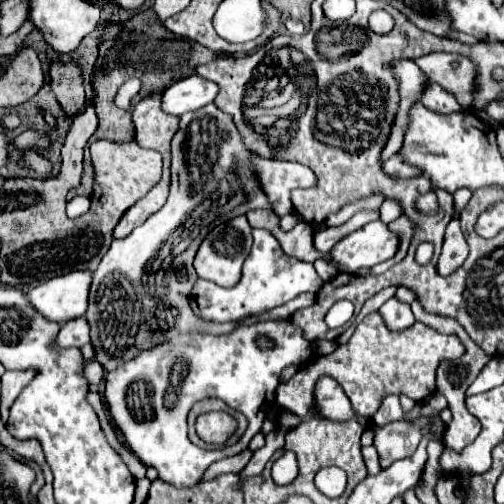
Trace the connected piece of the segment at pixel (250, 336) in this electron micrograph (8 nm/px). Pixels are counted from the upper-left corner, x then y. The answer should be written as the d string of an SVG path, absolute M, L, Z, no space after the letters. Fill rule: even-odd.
M289 320L285 322L257 322L257 324L241 324L233 334L227 336L209 336L209 334L181 334L177 338L171 338L169 342L163 342L161 346L155 346L153 350L145 350L145 354L139 354L137 358L125 362L125 366L109 372L105 376L105 408L107 414L111 418L111 422L119 428L119 432L125 438L125 444L131 448L133 454L137 454L137 458L145 464L145 466L153 466L159 472L159 478L177 486L177 488L185 488L185 486L193 486L201 480L203 472L209 468L209 464L227 458L227 456L235 456L239 452L243 452L249 444L249 440L261 430L263 420L267 418L267 412L271 412L273 404L275 404L275 388L279 386L279 374L285 366L289 364L303 364L307 362L311 356L311 344L305 342L301 330L297 330ZM259 336L269 338L275 346L273 348L259 348L255 344L255 340ZM203 398L221 398L225 400L231 408L243 412L249 420L249 428L243 434L243 438L233 444L227 446L223 450L201 450L199 446L195 446L193 442L189 442L187 438L187 414L191 410L191 406Z

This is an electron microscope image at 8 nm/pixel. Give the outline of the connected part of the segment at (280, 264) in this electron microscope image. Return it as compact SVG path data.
M253 230L253 248L243 264L243 276L237 286L221 288L209 280L197 280L189 304L195 316L209 322L241 322L249 316L259 316L267 310L273 310L303 292L317 292L323 286L323 280L317 276L313 264L301 262L297 258L287 256L275 236L267 230Z

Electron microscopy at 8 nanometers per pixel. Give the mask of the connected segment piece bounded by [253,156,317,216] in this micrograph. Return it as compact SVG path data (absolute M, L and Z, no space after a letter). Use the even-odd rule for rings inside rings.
M257 156L253 158L253 174L277 216L291 212L289 192L293 188L309 188L317 182L315 174L303 164L263 160Z

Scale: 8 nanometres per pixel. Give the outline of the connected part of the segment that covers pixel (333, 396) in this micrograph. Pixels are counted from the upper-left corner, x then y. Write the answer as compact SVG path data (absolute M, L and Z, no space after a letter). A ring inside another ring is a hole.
M321 376L315 384L313 398L315 398L317 414L323 416L325 420L333 420L333 422L356 420L363 428L368 428L368 418L358 416L353 412L349 398L345 398L345 392L333 378Z

